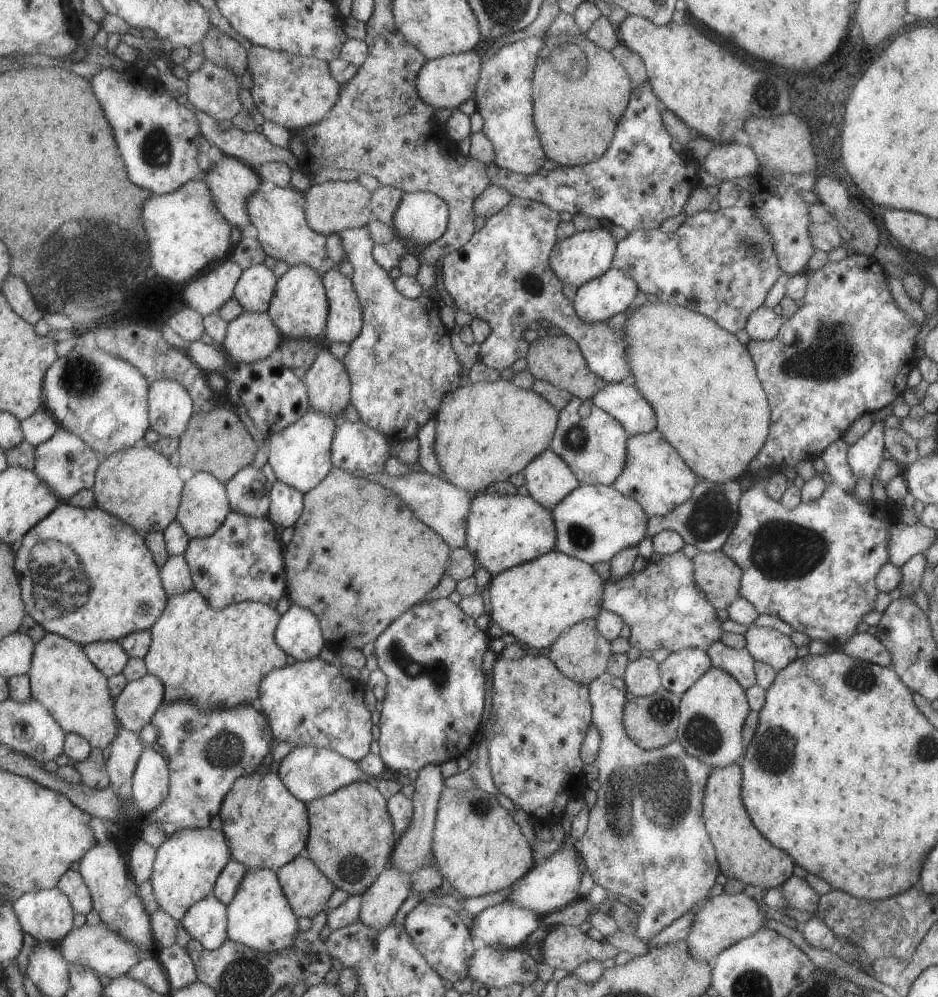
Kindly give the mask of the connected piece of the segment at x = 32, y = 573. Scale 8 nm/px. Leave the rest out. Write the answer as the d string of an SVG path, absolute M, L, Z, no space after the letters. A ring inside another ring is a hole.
M59 503L45 518L34 524L20 541L13 570L21 588L21 600L25 604L25 612L46 633L62 636L81 646L95 641L117 641L129 633L148 629L165 608L168 596L163 590L159 568L154 563L143 535L97 506L82 509ZM37 590L41 598L49 598L51 602L37 602ZM143 606L147 606L147 611L141 614L139 610Z

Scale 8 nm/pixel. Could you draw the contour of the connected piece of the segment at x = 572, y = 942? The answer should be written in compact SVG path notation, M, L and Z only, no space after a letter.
M551 926L542 940L543 963L568 973L582 962L602 962L619 952L610 943L593 940L579 927Z

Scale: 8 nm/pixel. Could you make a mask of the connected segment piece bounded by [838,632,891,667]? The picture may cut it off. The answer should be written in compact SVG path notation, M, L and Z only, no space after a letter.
M853 633L839 649L851 658L867 661L882 667L890 667L887 649L877 637L868 633Z

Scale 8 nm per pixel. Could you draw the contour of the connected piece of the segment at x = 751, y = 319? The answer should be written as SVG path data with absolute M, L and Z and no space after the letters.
M761 305L748 316L744 330L750 339L768 341L777 334L783 321L784 318L775 309Z

